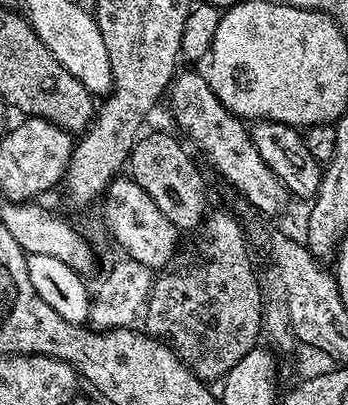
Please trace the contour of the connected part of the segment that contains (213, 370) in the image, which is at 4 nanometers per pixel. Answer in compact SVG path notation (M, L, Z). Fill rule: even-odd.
M211 209L207 213L205 222L202 223L197 231L196 237L198 237L198 263L191 270L178 270L175 274L162 272L153 279L153 286L150 289L149 299L144 309L144 320L146 318L144 330L145 333L152 335L153 338L160 338L166 345L171 346L178 354L178 357L181 358L182 363L197 378L201 378L207 384L214 384L214 381L217 383L219 380L225 379L226 373L232 368L236 368L236 364L240 364L240 360L244 360L244 356L248 356L248 352L259 345L258 337L262 334L262 318L264 322L264 310L262 314L262 286L258 283L258 274L254 271L254 262L250 259L249 248L246 247L246 234L242 231L241 224L228 211Z

